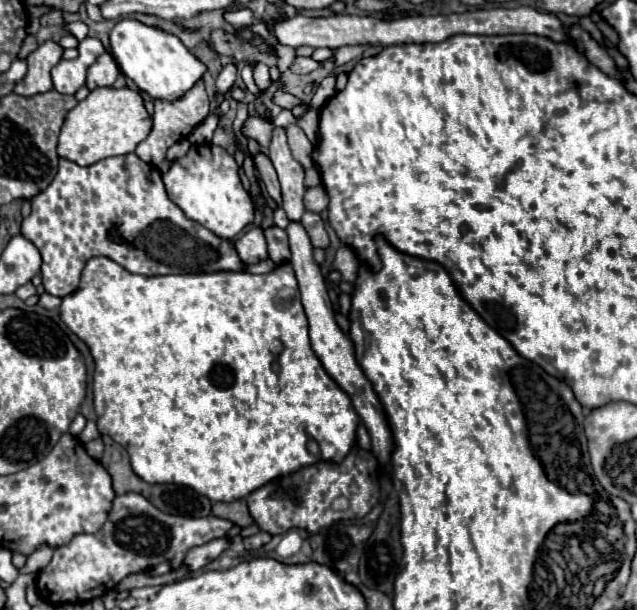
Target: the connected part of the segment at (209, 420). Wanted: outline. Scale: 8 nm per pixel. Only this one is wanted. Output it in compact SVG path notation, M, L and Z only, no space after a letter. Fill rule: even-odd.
M92 257L84 271L80 287L66 295L60 305L60 319L66 323L66 327L76 333L90 349L96 371L94 371L94 411L98 415L98 429L102 435L110 435L116 443L120 443L128 455L132 469L138 477L142 477L148 483L176 483L194 489L200 495L206 495L210 501L236 501L258 489L260 485L266 485L274 477L294 473L296 469L304 465L312 465L320 459L332 459L342 461L356 439L356 427L358 427L358 413L352 407L350 397L332 381L328 373L308 373L308 377L296 377L296 381L304 381L304 385L280 385L276 377L272 377L272 389L268 389L268 381L264 385L236 385L236 389L220 389L220 385L212 385L204 373L196 373L192 369L192 361L176 349L176 337L160 337L160 333L172 333L168 329L168 313L172 313L172 297L176 297L176 285L184 285L184 275L164 275L164 277L146 277L146 275L134 275L128 273L124 267L114 263L108 257Z

